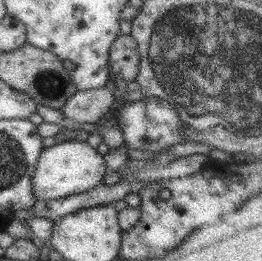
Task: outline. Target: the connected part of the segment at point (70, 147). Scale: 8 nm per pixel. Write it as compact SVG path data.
M59 139L54 145L43 148L37 157L37 164L31 178L32 196L35 201L47 201L87 192L102 184L106 172L104 166L103 155L86 141Z

